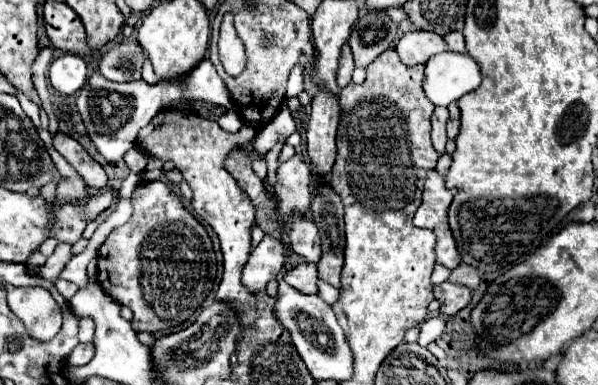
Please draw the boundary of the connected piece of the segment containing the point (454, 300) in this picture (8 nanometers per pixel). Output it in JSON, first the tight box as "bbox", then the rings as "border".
{"bbox":[435,281,471,317],"border":[[[445,281],[435,287],[435,299],[441,303],[441,313],[453,317],[471,301],[471,291],[463,285]]]}

